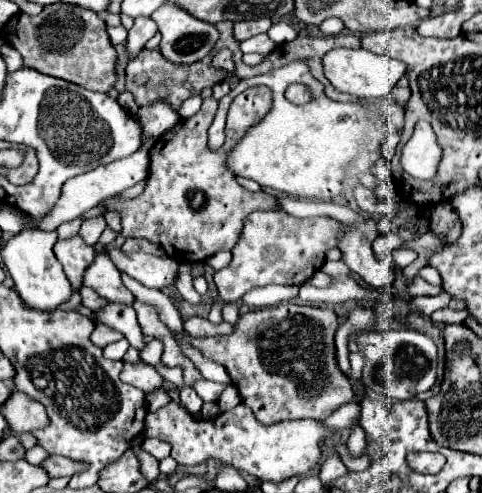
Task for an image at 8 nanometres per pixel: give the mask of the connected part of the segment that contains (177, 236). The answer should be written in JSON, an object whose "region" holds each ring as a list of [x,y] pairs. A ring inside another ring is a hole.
{"region":[[[255,86],[241,92],[229,108],[227,142],[221,150],[211,152],[207,146],[207,128],[217,110],[215,98],[205,98],[201,110],[185,120],[179,120],[169,132],[157,138],[151,148],[151,168],[143,194],[133,200],[117,200],[125,238],[145,238],[159,244],[165,254],[175,260],[203,262],[221,250],[231,250],[243,230],[243,220],[255,210],[277,210],[275,196],[259,190],[249,192],[237,184],[235,174],[227,166],[229,152],[243,140],[247,130],[255,126],[271,110],[271,90]]]}

